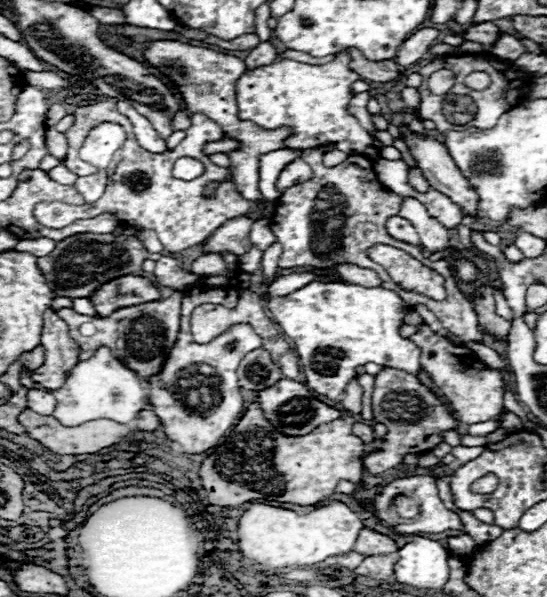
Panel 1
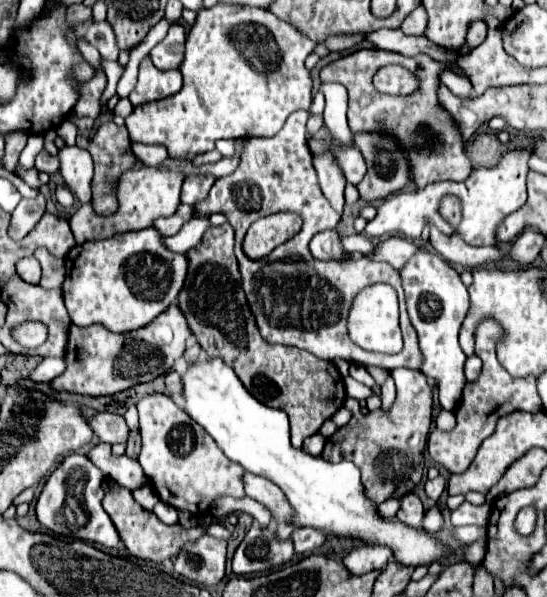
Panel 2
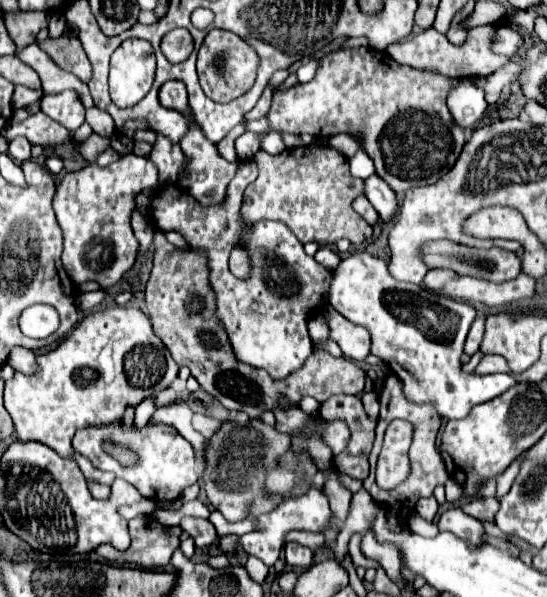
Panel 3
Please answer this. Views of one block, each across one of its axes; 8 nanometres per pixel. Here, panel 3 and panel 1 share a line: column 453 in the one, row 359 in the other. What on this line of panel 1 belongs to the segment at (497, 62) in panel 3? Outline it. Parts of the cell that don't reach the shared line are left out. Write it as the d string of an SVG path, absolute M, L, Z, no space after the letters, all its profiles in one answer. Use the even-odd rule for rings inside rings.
M50 308L44 312L40 346L44 348L44 364L34 370L32 380L38 382L42 388L56 390L66 380L64 372L76 366L80 346L76 340L72 340L66 322Z

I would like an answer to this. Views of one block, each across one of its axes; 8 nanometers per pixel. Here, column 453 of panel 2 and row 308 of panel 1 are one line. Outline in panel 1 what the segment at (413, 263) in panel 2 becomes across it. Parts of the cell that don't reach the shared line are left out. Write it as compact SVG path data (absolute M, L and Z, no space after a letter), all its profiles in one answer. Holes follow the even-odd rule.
M310 282L308 286L266 302L270 318L292 338L306 374L306 386L330 400L340 400L356 368L368 362L410 374L420 372L420 348L400 336L400 326L410 306L392 290L364 288L338 282Z

